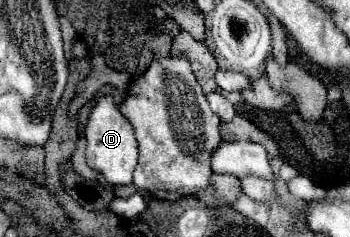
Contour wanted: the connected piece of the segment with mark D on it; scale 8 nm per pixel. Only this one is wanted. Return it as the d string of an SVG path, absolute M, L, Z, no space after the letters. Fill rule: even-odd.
M104 96L92 108L86 128L86 162L92 170L100 172L110 184L132 184L132 172L138 162L138 144L134 138L134 130L130 122L120 114L112 96Z

